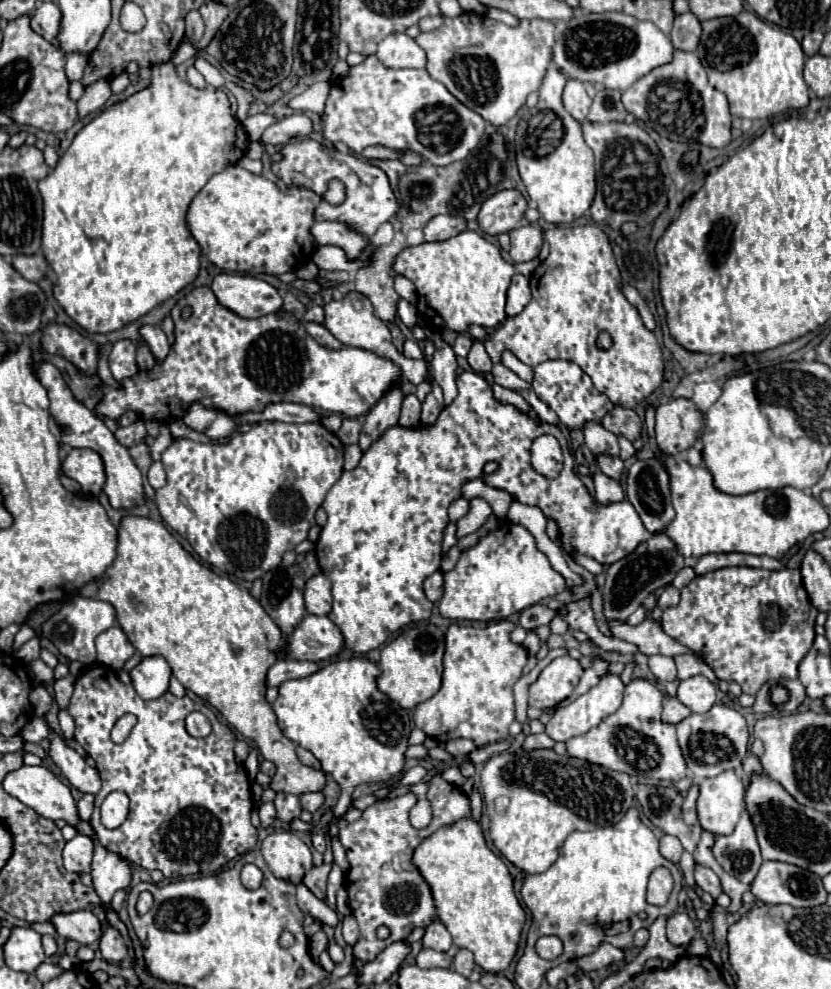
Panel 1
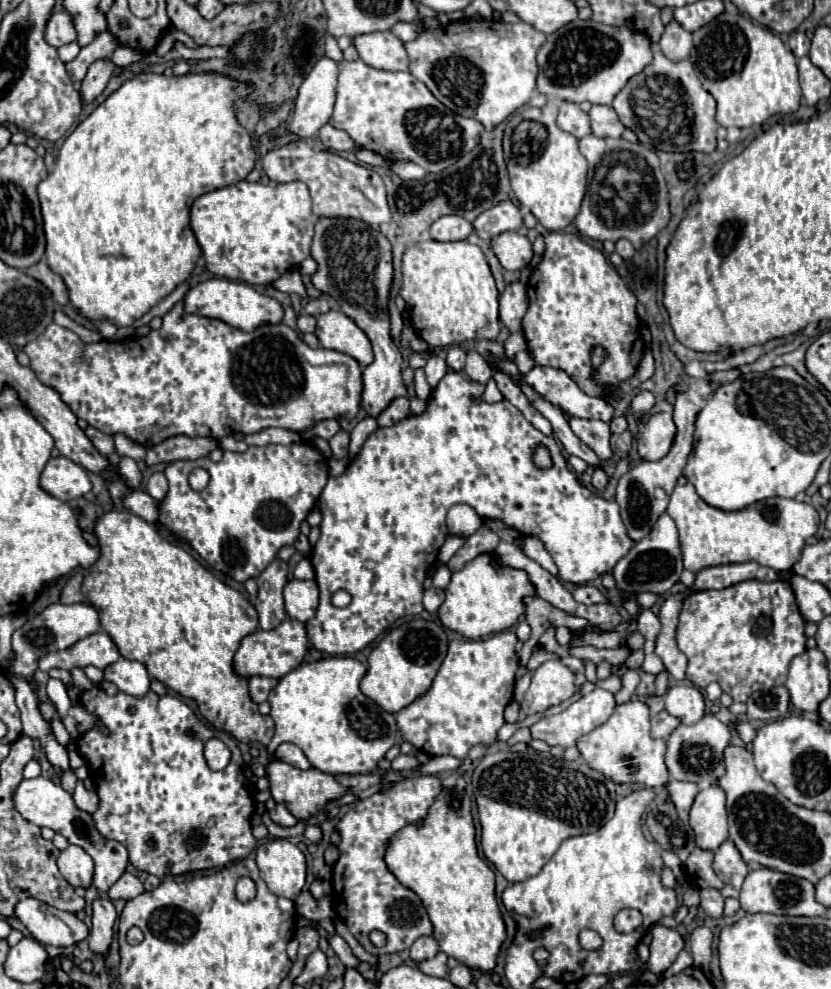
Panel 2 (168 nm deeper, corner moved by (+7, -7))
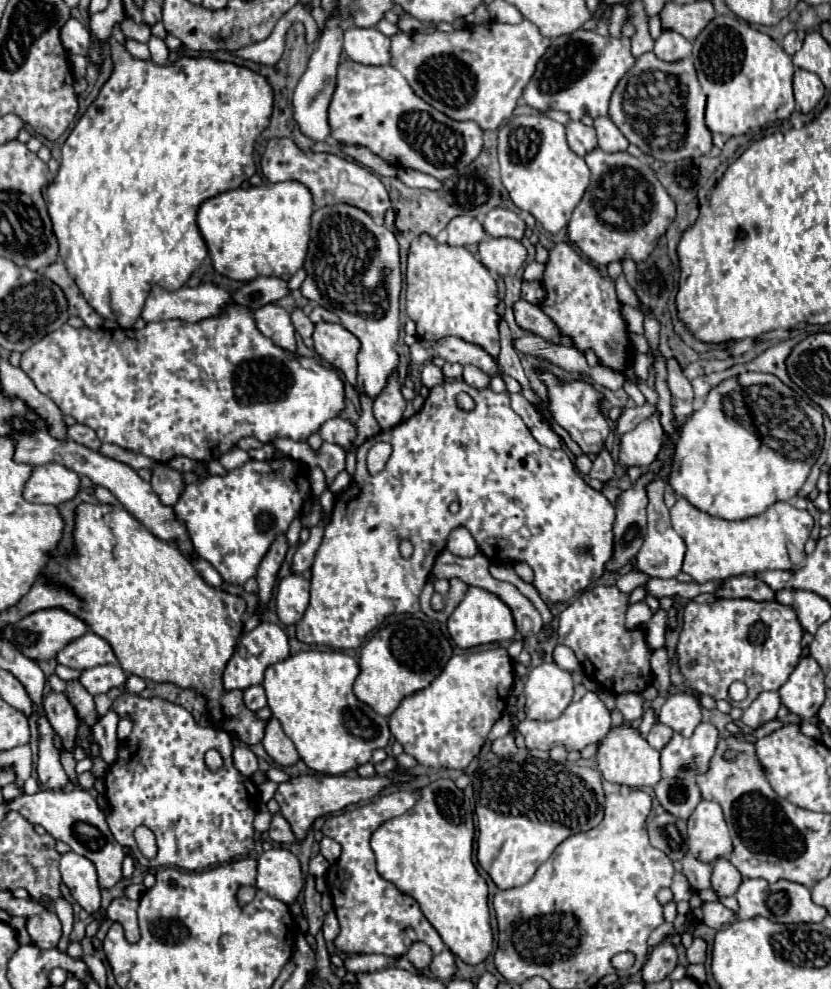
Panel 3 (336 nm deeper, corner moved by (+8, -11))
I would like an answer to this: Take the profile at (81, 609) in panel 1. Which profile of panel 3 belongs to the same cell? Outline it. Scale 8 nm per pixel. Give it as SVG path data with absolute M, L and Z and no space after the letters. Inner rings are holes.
M48 608L48 610L38 610L30 616L22 618L16 624L4 626L2 636L8 642L12 642L26 658L30 658L34 662L42 662L42 660L52 660L66 644L70 644L72 640L80 638L86 632L88 632L88 626L78 616L74 616L62 608Z

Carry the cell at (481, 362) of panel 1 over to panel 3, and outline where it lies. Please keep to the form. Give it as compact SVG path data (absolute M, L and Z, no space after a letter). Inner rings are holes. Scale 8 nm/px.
M464 366L464 382L472 388L486 388L490 384L490 376L476 366Z

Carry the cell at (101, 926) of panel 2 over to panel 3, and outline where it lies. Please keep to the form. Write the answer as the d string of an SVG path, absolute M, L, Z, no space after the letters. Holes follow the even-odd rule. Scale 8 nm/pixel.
M68 852L60 860L62 882L70 888L76 902L88 912L98 914L100 910L100 886L96 878L96 868L88 858Z

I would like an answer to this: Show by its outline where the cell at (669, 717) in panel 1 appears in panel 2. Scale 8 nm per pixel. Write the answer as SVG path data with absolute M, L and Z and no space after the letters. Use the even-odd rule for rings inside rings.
M661 710L657 716L651 718L651 738L663 738L667 740L669 734L679 726L679 718L671 716L669 712Z

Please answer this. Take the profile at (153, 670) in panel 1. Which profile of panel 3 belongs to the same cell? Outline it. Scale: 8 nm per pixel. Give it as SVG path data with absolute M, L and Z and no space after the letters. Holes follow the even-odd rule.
M118 664L108 666L96 666L90 670L84 670L80 676L80 684L94 696L108 692L110 688L126 688L128 674Z

